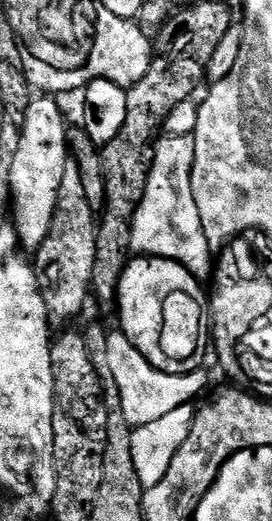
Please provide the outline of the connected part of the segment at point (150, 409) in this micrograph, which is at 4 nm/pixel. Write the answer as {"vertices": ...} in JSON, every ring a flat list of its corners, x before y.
{"vertices":[[116,339,109,340,106,355,110,362,110,375,114,383,118,383,122,415,133,427,154,423,154,419,162,419,162,415,175,411,177,407,195,402,195,397,208,385,207,368,201,367,189,373,163,373,154,368,137,349,120,349]]}

